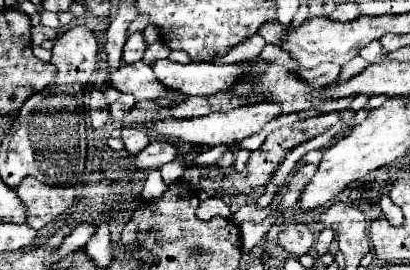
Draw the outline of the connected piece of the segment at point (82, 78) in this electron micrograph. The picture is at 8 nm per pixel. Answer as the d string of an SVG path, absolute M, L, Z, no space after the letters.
M71 27L65 33L61 33L51 49L53 57L51 63L57 69L67 69L71 73L81 73L81 75L71 75L71 79L79 79L79 91L85 83L89 83L89 75L97 67L97 39L91 29L87 27Z

